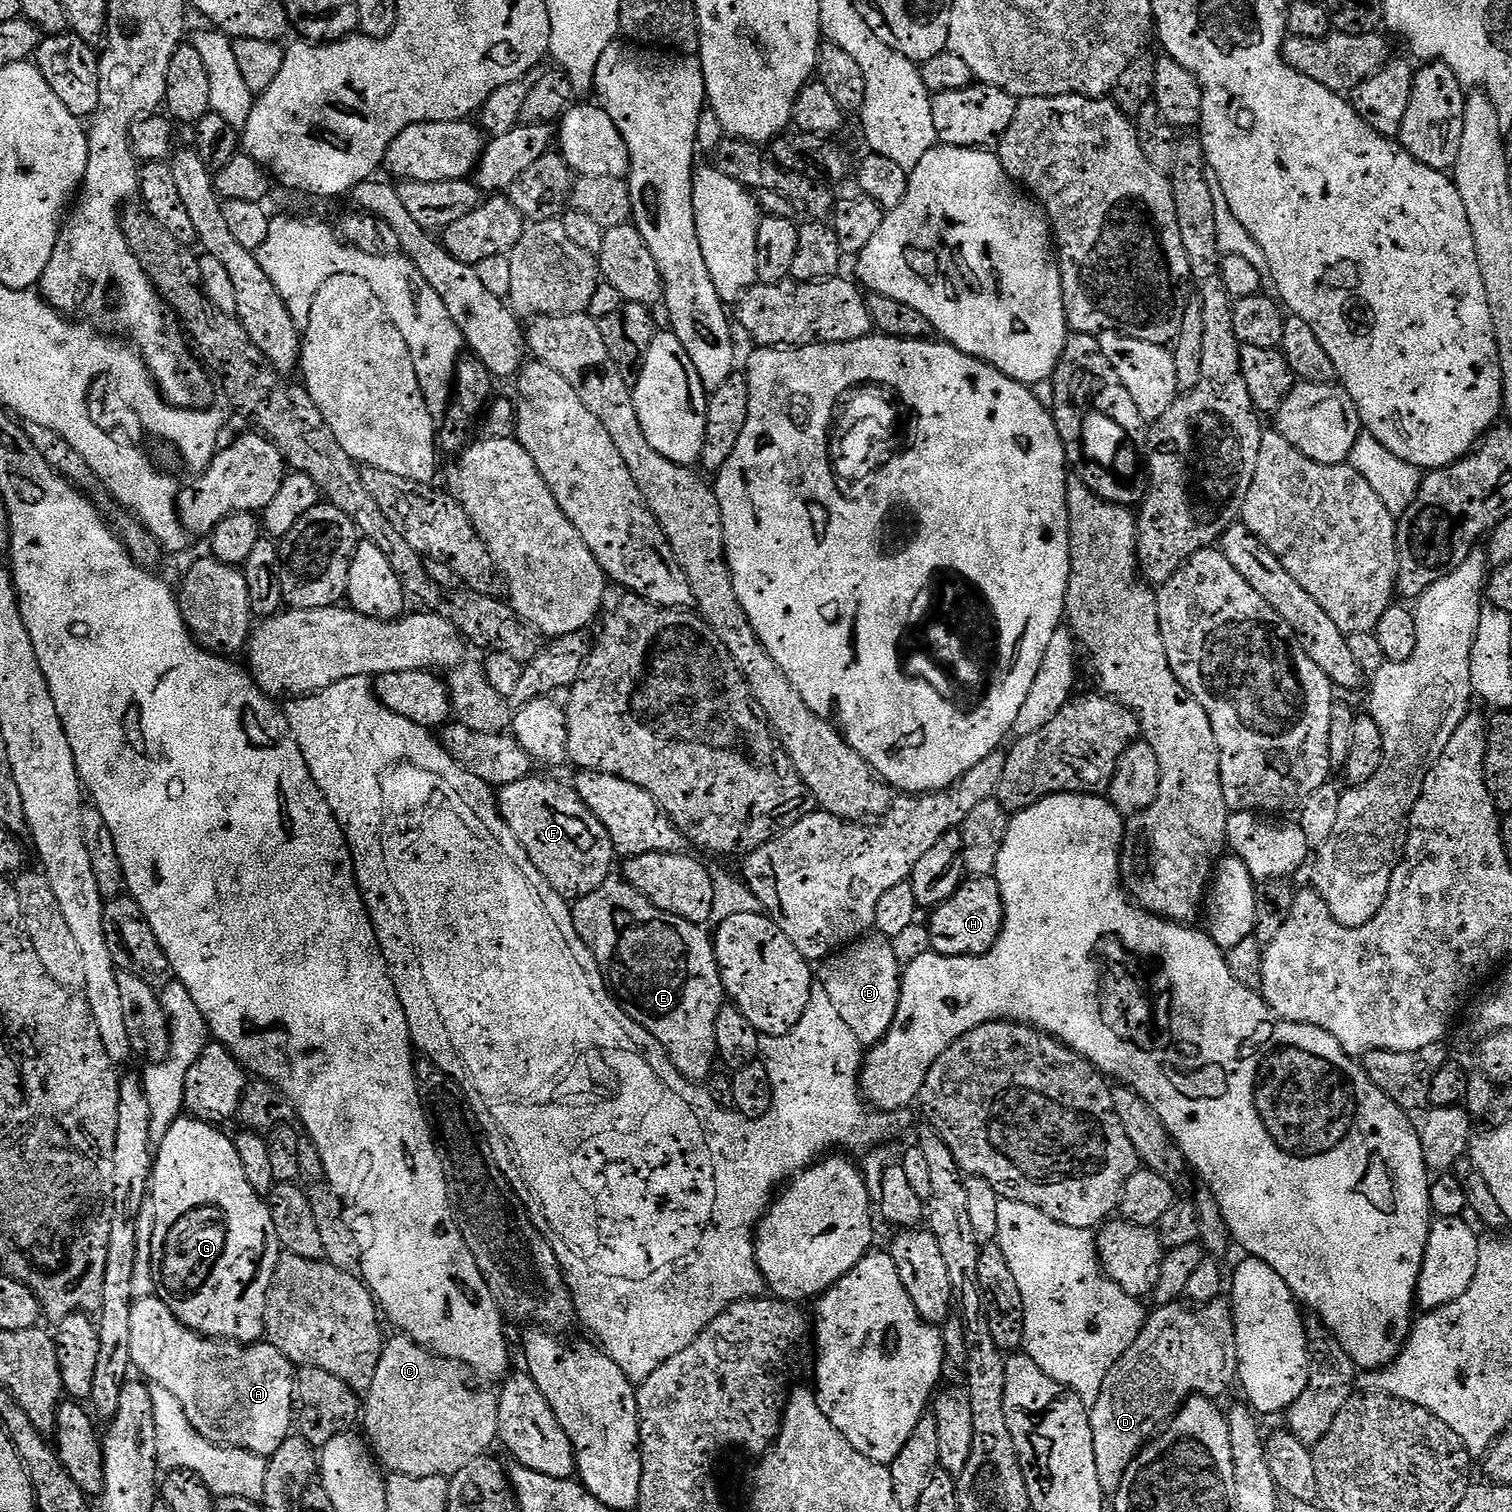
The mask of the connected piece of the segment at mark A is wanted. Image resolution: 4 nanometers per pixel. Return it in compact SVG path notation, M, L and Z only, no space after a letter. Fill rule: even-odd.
M149 1294L145 1300L137 1299L134 1307L129 1314L129 1342L126 1345L126 1351L132 1355L132 1360L136 1363L136 1368L144 1376L149 1376L152 1384L162 1386L162 1390L170 1390L170 1394L174 1394L174 1398L178 1398L178 1402L182 1406L182 1410L186 1414L186 1418L190 1422L190 1426L194 1426L194 1430L198 1434L202 1434L202 1438L206 1438L211 1444L222 1444L229 1448L245 1448L248 1452L255 1452L256 1455L269 1458L282 1446L284 1440L290 1436L292 1428L292 1402L297 1399L296 1382L294 1379L294 1365L291 1360L280 1353L270 1343L257 1342L254 1344L238 1344L234 1340L218 1340L210 1336L201 1336L198 1332L193 1332L187 1328L174 1314L170 1314L167 1306L160 1301L155 1295Z

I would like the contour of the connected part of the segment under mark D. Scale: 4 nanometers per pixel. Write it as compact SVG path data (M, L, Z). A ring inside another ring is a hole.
M1217 1298L1208 1304L1188 1310L1182 1302L1172 1300L1145 1317L1138 1338L1129 1350L1118 1358L1102 1384L1098 1401L1089 1409L1091 1433L1094 1434L1094 1458L1097 1463L1098 1482L1106 1494L1114 1494L1120 1488L1122 1478L1130 1462L1137 1456L1166 1423L1179 1412L1181 1405L1194 1395L1220 1398L1237 1381L1238 1346L1231 1303Z

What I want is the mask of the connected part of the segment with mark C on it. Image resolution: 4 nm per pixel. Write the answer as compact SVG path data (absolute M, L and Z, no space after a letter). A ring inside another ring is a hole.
M396 1334L396 1337L389 1339L384 1345L384 1352L380 1355L378 1368L372 1379L372 1385L368 1387L366 1399L362 1404L362 1419L364 1418L364 1428L368 1431L367 1443L370 1445L375 1459L389 1473L397 1476L409 1476L410 1478L430 1478L431 1476L454 1477L459 1474L470 1462L474 1462L482 1455L489 1451L488 1448L493 1443L497 1443L500 1431L498 1430L498 1406L500 1405L497 1393L491 1392L488 1388L480 1388L481 1381L478 1379L476 1372L461 1360L452 1359L446 1356L437 1355L435 1352L424 1348L423 1345L417 1344L406 1334Z

